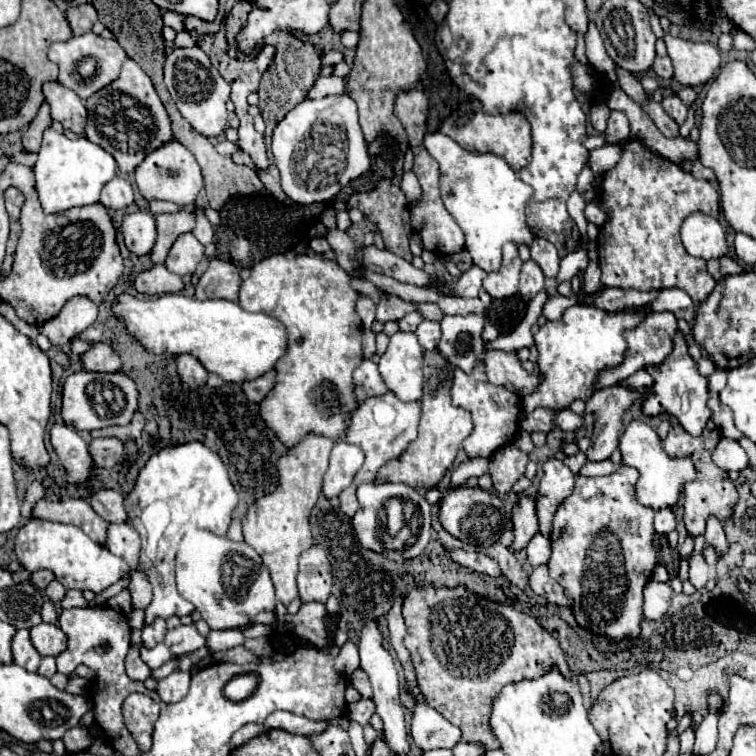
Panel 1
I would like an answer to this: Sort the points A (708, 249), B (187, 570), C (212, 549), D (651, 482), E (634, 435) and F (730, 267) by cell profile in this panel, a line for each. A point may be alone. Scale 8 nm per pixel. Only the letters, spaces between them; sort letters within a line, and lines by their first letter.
A
B C
D E
F

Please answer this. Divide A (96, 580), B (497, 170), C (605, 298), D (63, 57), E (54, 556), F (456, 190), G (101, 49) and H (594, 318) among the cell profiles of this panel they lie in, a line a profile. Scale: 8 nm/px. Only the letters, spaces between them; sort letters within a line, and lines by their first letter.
A E
B F
C
D G
H

